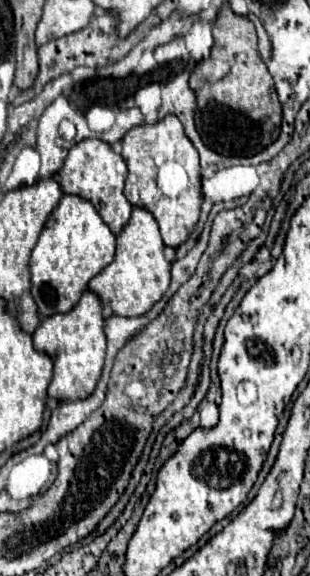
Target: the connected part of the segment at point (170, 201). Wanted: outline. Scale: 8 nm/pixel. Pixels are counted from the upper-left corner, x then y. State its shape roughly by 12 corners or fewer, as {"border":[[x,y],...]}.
{"border":[[168,114],[122,138],[124,196],[180,246],[202,204],[198,150]]}

